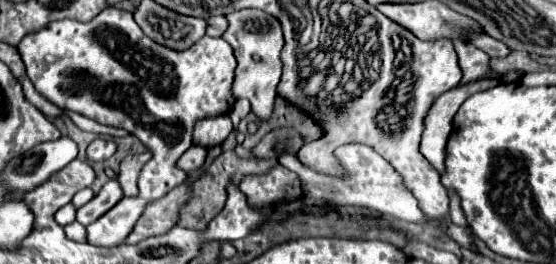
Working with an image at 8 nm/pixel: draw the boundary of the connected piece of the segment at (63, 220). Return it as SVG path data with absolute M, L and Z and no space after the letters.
M73 205L61 207L61 209L57 211L55 219L57 219L59 225L69 225L69 223L73 223L73 221L75 221L75 207L73 207Z

